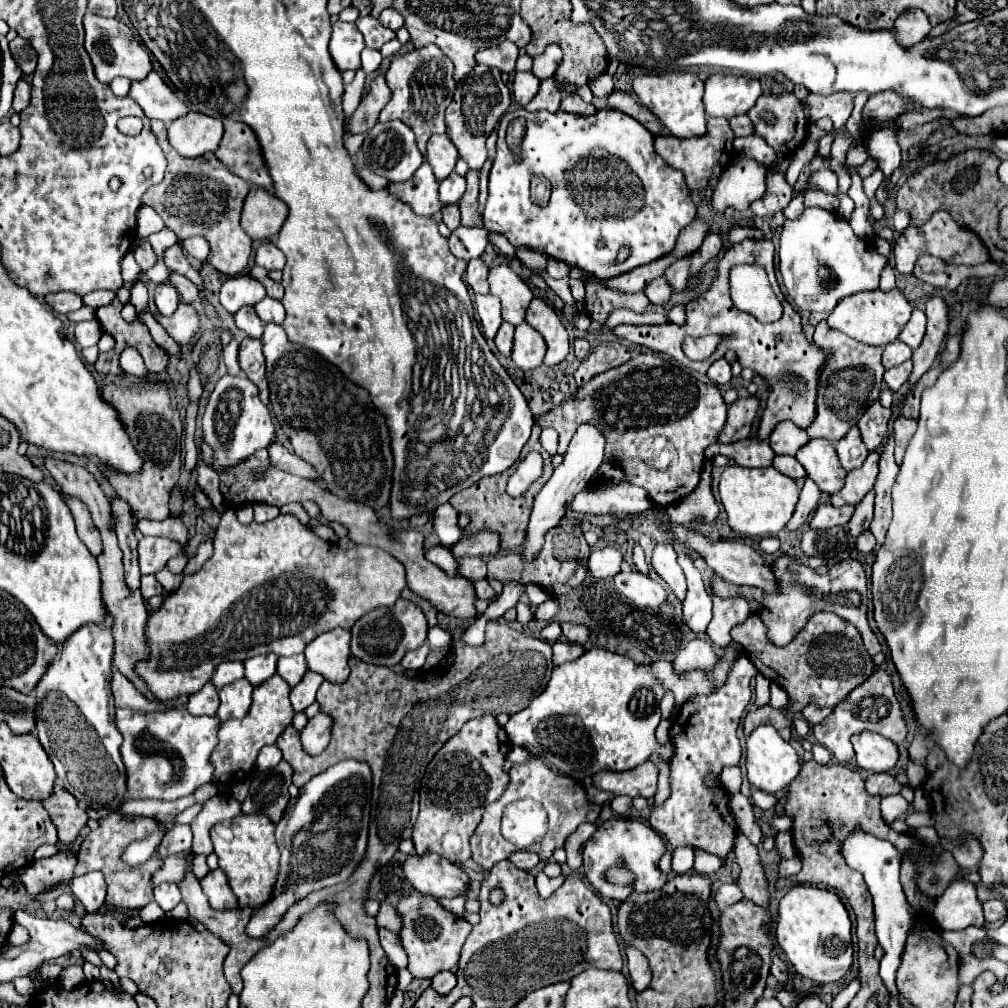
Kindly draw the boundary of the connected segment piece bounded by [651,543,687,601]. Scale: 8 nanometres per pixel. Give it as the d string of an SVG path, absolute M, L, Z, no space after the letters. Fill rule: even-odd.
M673 543L657 545L653 551L651 565L657 571L657 575L669 585L669 589L677 595L677 599L683 601L687 595L687 583L685 583L685 575L681 571L681 567L677 563L677 553L675 553Z

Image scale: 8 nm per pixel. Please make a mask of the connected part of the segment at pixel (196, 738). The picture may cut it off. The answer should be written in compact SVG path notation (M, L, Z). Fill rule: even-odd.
M183 707L157 713L117 709L115 725L123 735L121 755L127 767L129 799L175 801L213 781L213 767L209 757L217 743L217 717L195 717Z

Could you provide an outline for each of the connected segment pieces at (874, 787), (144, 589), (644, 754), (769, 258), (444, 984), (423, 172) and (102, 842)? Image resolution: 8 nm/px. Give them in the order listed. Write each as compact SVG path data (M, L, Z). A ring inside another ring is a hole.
M873 773L867 777L865 787L871 795L891 795L891 793L899 793L903 789L903 785L889 773Z
M143 575L141 577L141 595L143 595L143 599L147 601L149 597L153 597L153 595L163 595L163 587L161 587L161 583L155 579L155 575Z
M729 645L713 671L687 671L679 675L668 661L639 665L629 657L593 647L577 661L555 667L545 691L527 709L515 713L503 729L511 743L525 745L545 759L547 765L577 781L599 771L629 771L651 755L658 755L668 763L674 755L673 744L669 741L663 745L655 737L661 719L659 701L666 691L674 694L679 706L697 695L713 693L727 681L731 665L741 655L743 649Z
M745 239L737 245L733 245L723 255L723 259L719 261L719 267L717 267L719 275L713 281L713 287L707 293L703 293L699 299L695 299L687 305L687 325L685 327L679 327L673 323L665 323L665 325L617 325L611 331L619 339L631 341L635 345L641 345L641 347L647 347L653 351L667 353L673 359L677 359L681 365L685 365L685 367L689 367L701 375L707 373L709 365L713 361L721 359L727 349L735 351L741 367L751 367L757 375L761 375L767 381L767 385L771 389L771 395L767 399L767 405L763 409L759 429L757 429L759 441L767 441L771 431L775 429L775 425L781 421L793 421L801 429L807 429L807 425L811 425L811 421L815 419L819 373L823 371L823 365L827 365L827 361L831 359L831 353L827 353L827 351L811 351L811 343L805 339L805 333L803 333L801 317L787 301L783 301L783 307L785 307L783 317L771 325L759 323L753 315L735 309L735 305L729 297L731 295L729 293L729 271L731 271L731 267L743 265L743 263L757 263L757 265L767 269L769 281L777 289L777 279L775 279L775 271L773 271L773 253L775 253L773 241L769 241L769 239L763 239L763 241ZM713 333L723 333L723 335L729 335L731 339L721 343L717 347L717 351L707 361L691 361L685 357L685 353L681 349L681 343L685 337L705 337L705 335L713 335Z
M443 971L443 973L437 973L433 979L433 989L437 991L437 993L441 993L441 995L447 995L453 987L455 987L455 973L451 973L451 971Z
M425 161L417 171L415 177L403 183L389 183L389 193L405 201L417 215L433 217L441 211L441 201L437 197L437 179L431 171L431 165Z
M109 813L105 819L99 821L99 829L91 831L83 845L81 851L77 855L77 865L75 865L75 875L85 875L89 871L99 869L105 875L105 881L109 885L107 891L107 905L111 907L121 907L121 909L141 909L145 907L149 901L153 901L153 887L151 887L151 875L153 871L157 871L163 863L153 855L147 863L139 865L139 867L129 867L123 863L121 855L125 851L125 847L129 843L133 843L135 839L143 839L147 837L149 831L153 831L157 827L155 819L149 817L133 817L131 821L125 819L125 815Z

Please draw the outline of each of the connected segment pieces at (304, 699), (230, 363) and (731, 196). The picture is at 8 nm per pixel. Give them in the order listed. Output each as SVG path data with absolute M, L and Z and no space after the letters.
M307 671L303 681L291 689L291 705L295 711L305 711L313 701L319 685L323 683L323 677L319 673Z
M233 339L228 346L223 347L222 360L225 363L228 373L237 375L241 368L238 363L239 342Z
M737 159L721 173L719 183L713 191L715 211L725 211L727 207L735 207L739 211L749 209L755 199L763 197L763 191L767 187L767 173L769 167L757 163L755 159Z

